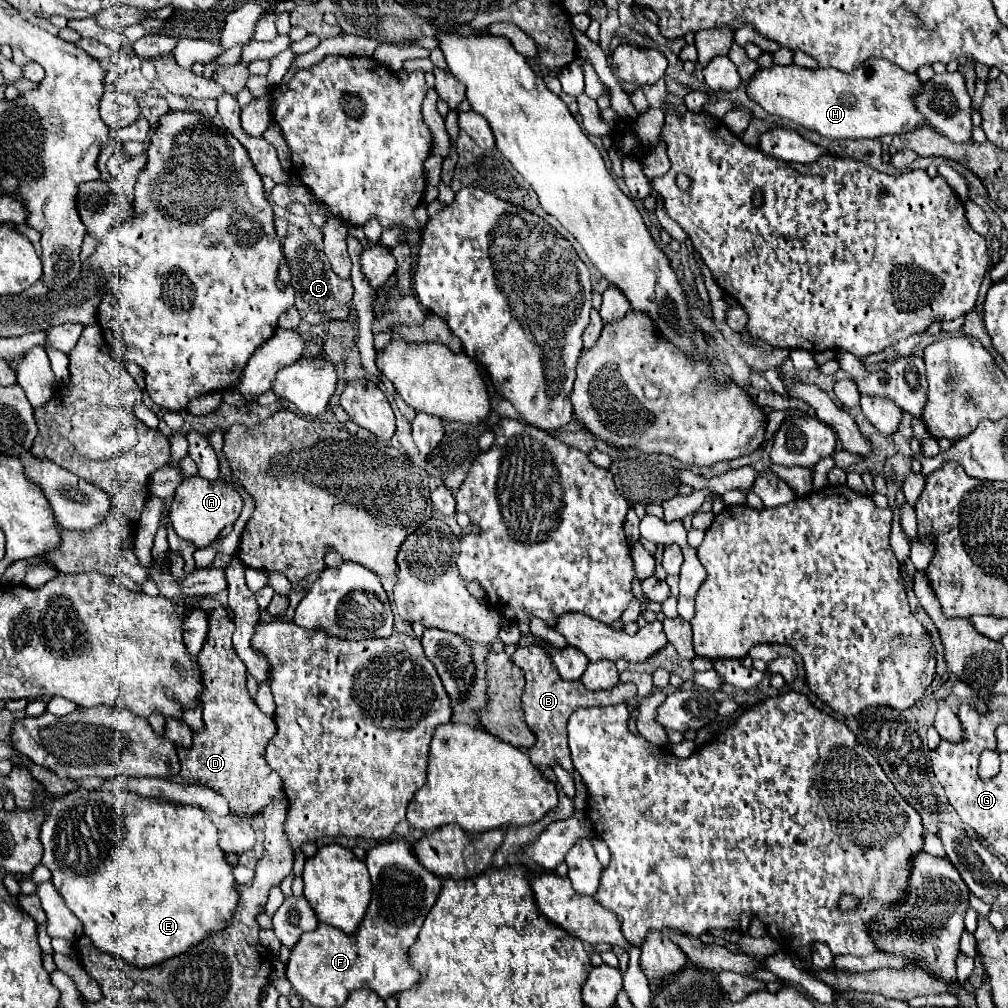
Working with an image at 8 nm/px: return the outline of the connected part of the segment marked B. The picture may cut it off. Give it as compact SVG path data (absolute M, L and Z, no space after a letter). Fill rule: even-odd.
M536 645L520 647L514 653L512 661L524 671L524 677L526 677L526 687L524 687L524 695L522 695L522 709L526 713L528 727L536 733L536 745L532 749L528 749L530 761L536 767L550 767L554 763L560 763L566 771L572 773L574 767L572 767L568 739L566 739L566 721L576 711L576 707L616 705L616 703L628 701L636 695L634 683L618 683L612 689L590 691L580 681L562 681L556 667L550 661L550 657L544 653L544 649L536 647Z

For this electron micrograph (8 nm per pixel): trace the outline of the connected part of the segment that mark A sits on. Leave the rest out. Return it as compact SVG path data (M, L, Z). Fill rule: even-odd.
M194 475L178 485L174 501L170 505L170 519L182 539L192 541L196 547L208 547L226 525L234 525L238 521L242 507L244 501L232 485L228 485L226 481L208 481L200 475Z

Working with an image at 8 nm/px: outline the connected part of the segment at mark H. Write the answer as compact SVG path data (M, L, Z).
M868 59L850 73L832 67L806 69L794 63L772 65L758 69L746 85L748 97L768 115L792 121L826 139L872 139L890 133L908 133L924 121L912 103L912 95L918 91L920 81L914 73L906 73L884 59Z

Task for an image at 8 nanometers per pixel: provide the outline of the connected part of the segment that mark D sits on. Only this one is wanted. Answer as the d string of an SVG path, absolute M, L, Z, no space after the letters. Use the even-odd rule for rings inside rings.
M204 597L198 607L206 609L210 615L210 631L202 651L198 653L204 679L204 731L202 735L194 735L190 749L178 747L180 775L220 791L228 799L232 811L246 811L254 815L256 811L262 811L270 799L286 799L282 779L268 767L264 757L266 745L276 733L276 723L258 709L246 691L246 669L232 647L234 623L228 617L228 611L220 605L220 601L210 597Z

